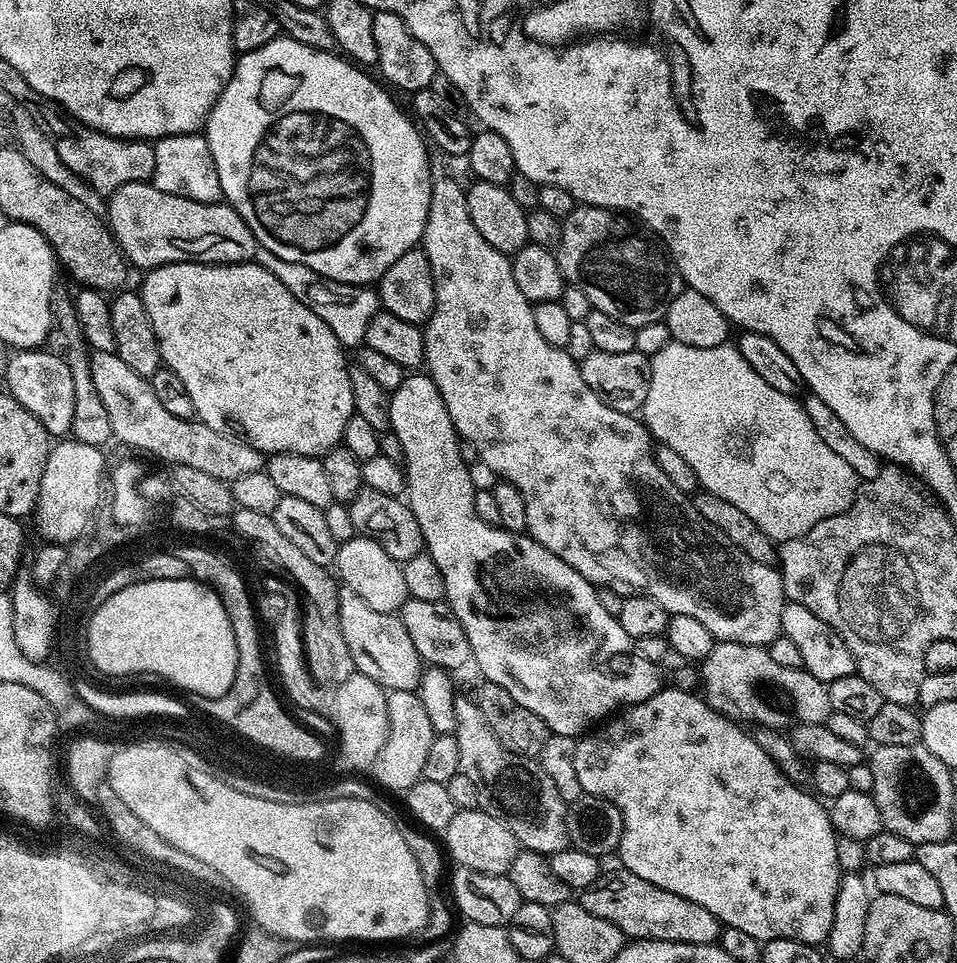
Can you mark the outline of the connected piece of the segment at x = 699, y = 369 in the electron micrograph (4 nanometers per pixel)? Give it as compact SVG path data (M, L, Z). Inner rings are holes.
M673 342L658 350L658 354L654 354L650 359L652 361L650 390L646 394L646 402L642 409L644 427L659 443L670 446L670 450L675 450L690 465L690 470L694 470L696 475L696 483L703 491L714 494L718 498L726 498L726 502L738 506L738 510L742 510L742 514L747 514L757 524L758 530L765 532L773 542L798 538L814 526L818 526L818 522L826 518L834 518L834 514L848 511L848 507L854 503L858 487L854 470L850 470L847 462L839 454L834 454L834 450L830 450L830 446L826 446L822 438L818 438L818 430L814 430L814 422L810 422L803 403L796 396L787 396L782 394L782 390L774 390L774 386L769 386L763 378L754 374L754 366L750 366L750 362L746 362L746 358L742 358L742 354L731 343L713 348L692 349L685 344Z

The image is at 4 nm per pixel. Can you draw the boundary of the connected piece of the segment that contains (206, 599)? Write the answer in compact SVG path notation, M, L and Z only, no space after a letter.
M191 578L186 580L143 580L114 594L93 612L88 624L88 660L108 676L132 676L135 672L153 672L188 692L203 698L226 694L236 673L236 647L230 618L222 610L218 594Z

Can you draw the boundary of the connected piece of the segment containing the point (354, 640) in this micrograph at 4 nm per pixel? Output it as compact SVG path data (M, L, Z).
M341 587L339 591L338 622L346 650L350 650L350 658L354 658L356 671L378 682L388 692L417 691L422 661L418 650L414 650L414 642L411 641L410 634L406 634L406 626L402 626L399 615L373 610L371 606L366 606L366 602L362 602L362 598L358 598L358 594L354 594L354 590Z

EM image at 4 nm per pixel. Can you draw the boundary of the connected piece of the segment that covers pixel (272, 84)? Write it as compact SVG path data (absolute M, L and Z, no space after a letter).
M274 39L237 59L228 85L212 108L206 125L210 154L214 154L214 166L218 166L218 178L222 182L223 199L244 219L246 226L250 226L257 245L270 250L270 254L278 254L278 258L286 258L286 262L302 262L302 266L310 266L310 270L336 286L372 286L379 282L382 274L386 274L402 254L423 241L430 210L434 169L428 165L429 145L421 129L415 123L412 125L391 96L364 72L367 71L363 67L336 52L319 52L310 46L302 46L297 40Z

